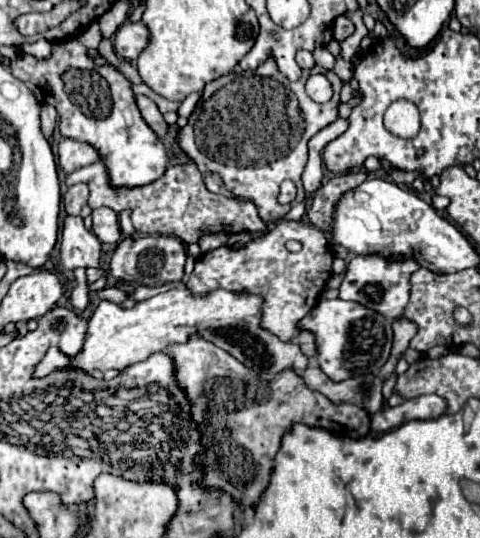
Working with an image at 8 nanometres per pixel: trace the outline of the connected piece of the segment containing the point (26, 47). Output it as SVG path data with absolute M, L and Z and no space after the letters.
M41 39L34 43L24 44L22 50L26 54L35 56L36 58L42 60L50 56L51 53L51 43L45 39Z

